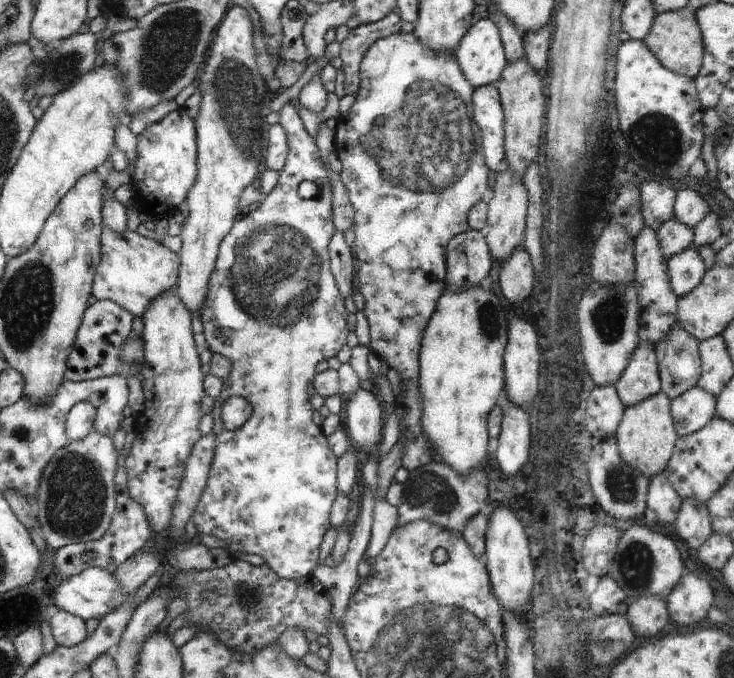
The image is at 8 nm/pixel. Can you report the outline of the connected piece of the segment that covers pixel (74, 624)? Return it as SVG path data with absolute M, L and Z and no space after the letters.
M59 609L49 622L57 645L76 647L86 638L86 623L80 617Z

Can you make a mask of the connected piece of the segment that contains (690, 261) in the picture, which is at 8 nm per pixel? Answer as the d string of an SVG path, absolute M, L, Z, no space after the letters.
M694 246L667 260L669 281L677 298L694 290L703 279L707 268Z

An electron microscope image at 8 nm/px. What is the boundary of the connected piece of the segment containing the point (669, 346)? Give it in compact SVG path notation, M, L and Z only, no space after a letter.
M677 322L666 341L655 346L661 392L674 400L697 386L701 375L700 341L684 331Z

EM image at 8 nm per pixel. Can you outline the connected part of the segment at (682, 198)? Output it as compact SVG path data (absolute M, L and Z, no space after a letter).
M692 186L677 191L673 217L678 222L694 228L711 212L708 203L703 198L702 186Z

